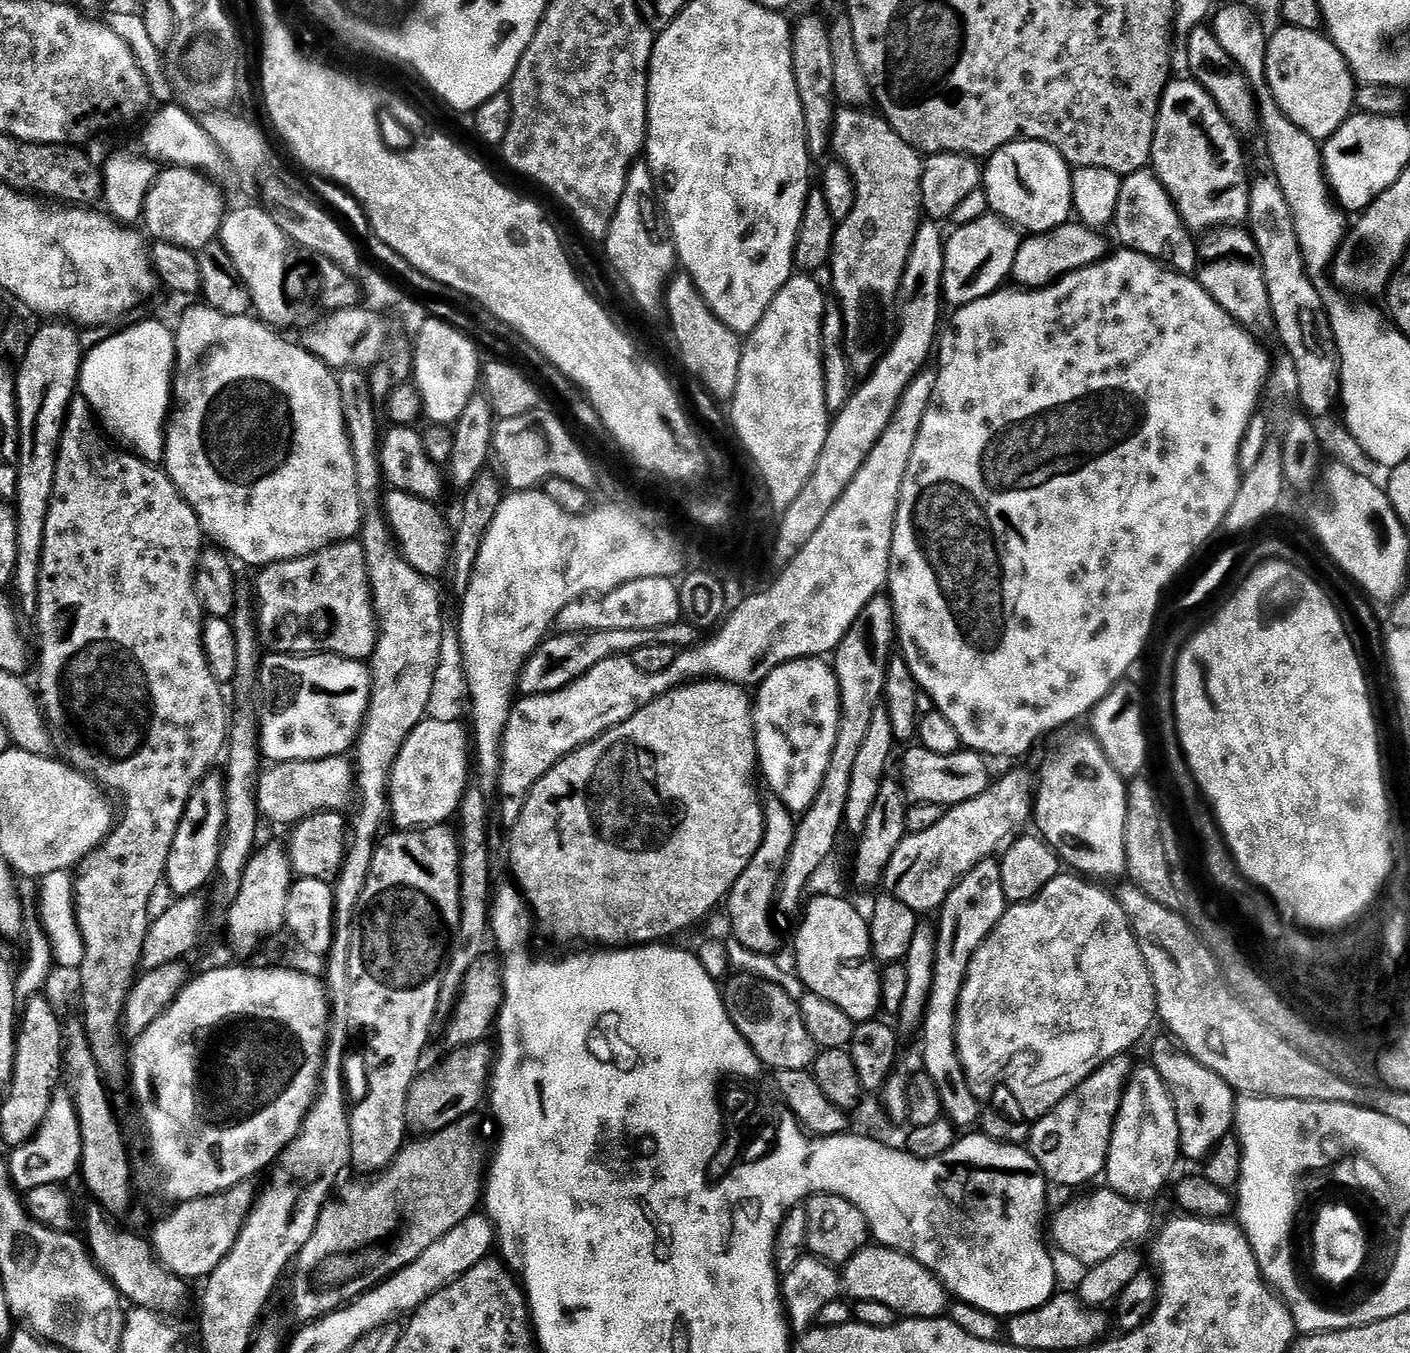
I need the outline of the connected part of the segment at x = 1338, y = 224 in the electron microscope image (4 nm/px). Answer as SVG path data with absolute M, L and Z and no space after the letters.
M1271 96L1259 101L1258 112L1268 154L1276 170L1275 177L1290 208L1292 230L1299 242L1305 270L1316 291L1319 292L1326 312L1329 313L1332 311L1332 300L1338 300L1342 296L1342 292L1333 285L1329 270L1336 253L1340 251L1345 241L1344 234L1346 232L1347 235L1348 232L1347 215L1334 203L1319 143L1297 127Z

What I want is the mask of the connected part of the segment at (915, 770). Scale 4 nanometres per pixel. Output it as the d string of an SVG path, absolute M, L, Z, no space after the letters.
M923 746L908 749L900 764L901 785L907 801L912 804L932 804L943 808L956 807L980 797L992 783L984 756L969 750L952 755L940 755Z

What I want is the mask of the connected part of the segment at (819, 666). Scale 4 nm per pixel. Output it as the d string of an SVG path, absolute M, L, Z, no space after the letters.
M821 657L792 660L774 669L757 689L754 704L757 757L761 773L777 799L794 814L807 812L831 764L840 736L842 691L835 669Z

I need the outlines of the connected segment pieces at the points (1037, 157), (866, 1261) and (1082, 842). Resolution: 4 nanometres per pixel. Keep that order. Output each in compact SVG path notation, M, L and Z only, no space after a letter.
M1015 140L999 148L992 156L987 157L987 166L982 172L982 190L987 194L989 201L996 204L1001 213L1013 225L1019 226L1028 234L1043 234L1053 232L1055 228L1062 228L1073 219L1072 202L1072 173L1073 169L1064 161L1064 155L1054 146L1041 140Z
M869 1246L843 1265L842 1275L847 1295L852 1295L853 1301L872 1301L899 1313L901 1317L918 1320L934 1320L947 1313L944 1311L948 1308L950 1292L944 1281L906 1252Z
M1065 731L1065 736L1057 735L1055 737L1056 745L1049 750L1044 756L1044 761L1040 764L1040 776L1038 772L1038 779L1034 784L1034 824L1040 827L1039 835L1043 837L1046 843L1055 850L1061 861L1065 865L1073 864L1077 873L1083 874L1088 878L1096 878L1092 876L1124 876L1128 870L1128 855L1126 854L1126 818L1128 817L1128 789L1129 785L1126 783L1125 777L1120 775L1119 770L1114 767L1110 758L1106 756L1099 741L1091 731L1085 732L1068 732Z

